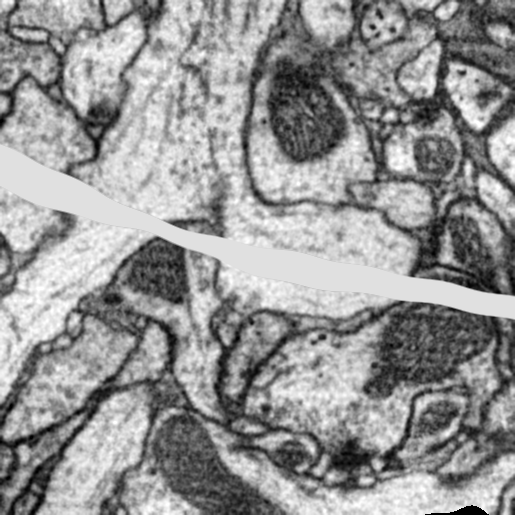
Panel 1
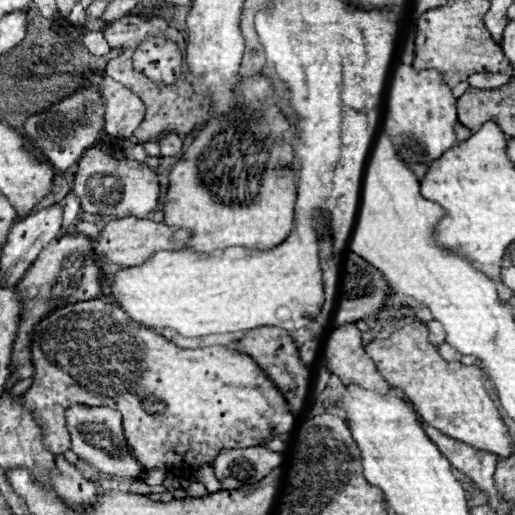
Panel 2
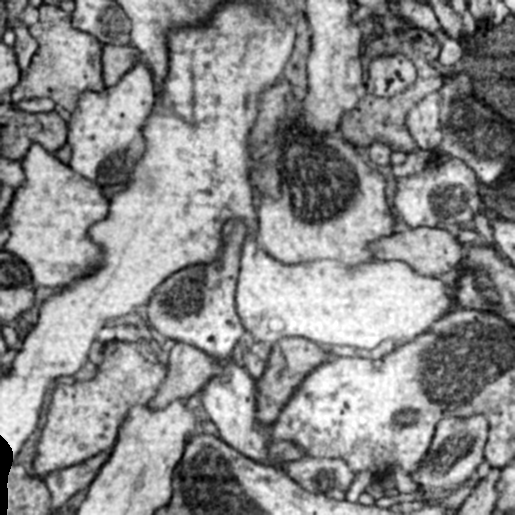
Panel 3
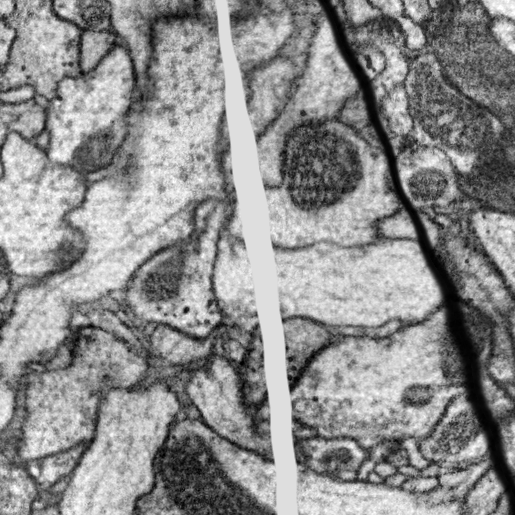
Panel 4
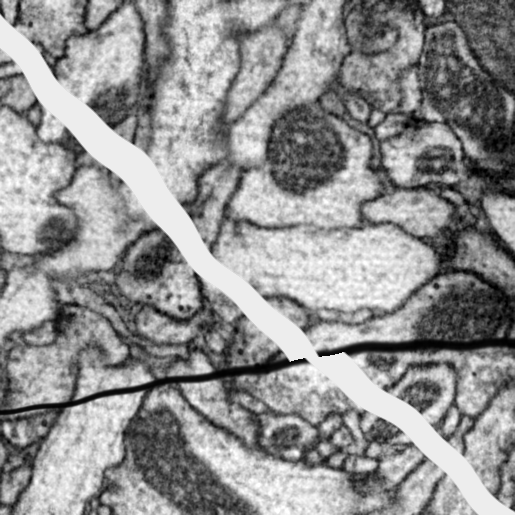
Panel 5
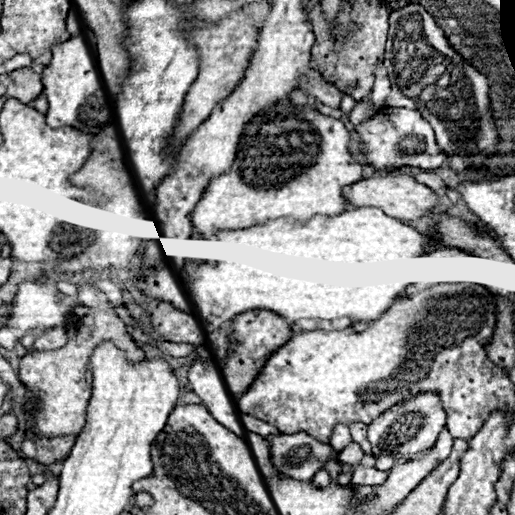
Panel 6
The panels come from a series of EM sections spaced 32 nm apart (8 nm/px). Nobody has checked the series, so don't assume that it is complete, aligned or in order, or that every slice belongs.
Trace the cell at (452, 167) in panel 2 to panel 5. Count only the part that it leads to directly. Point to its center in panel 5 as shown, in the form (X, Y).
(17, 186)

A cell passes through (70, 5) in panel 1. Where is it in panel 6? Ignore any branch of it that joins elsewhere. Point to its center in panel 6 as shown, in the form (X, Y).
(33, 21)

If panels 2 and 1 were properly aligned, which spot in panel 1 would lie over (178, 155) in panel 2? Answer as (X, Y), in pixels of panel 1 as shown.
(364, 117)

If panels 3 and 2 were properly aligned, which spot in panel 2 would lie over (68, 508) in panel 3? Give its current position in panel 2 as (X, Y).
(473, 488)

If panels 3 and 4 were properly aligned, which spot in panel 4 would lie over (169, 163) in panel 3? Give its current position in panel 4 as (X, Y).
(145, 150)

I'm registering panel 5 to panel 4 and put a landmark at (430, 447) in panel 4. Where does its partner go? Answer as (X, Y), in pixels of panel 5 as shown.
(372, 429)

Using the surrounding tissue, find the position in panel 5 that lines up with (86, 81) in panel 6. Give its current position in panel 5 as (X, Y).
(100, 76)

